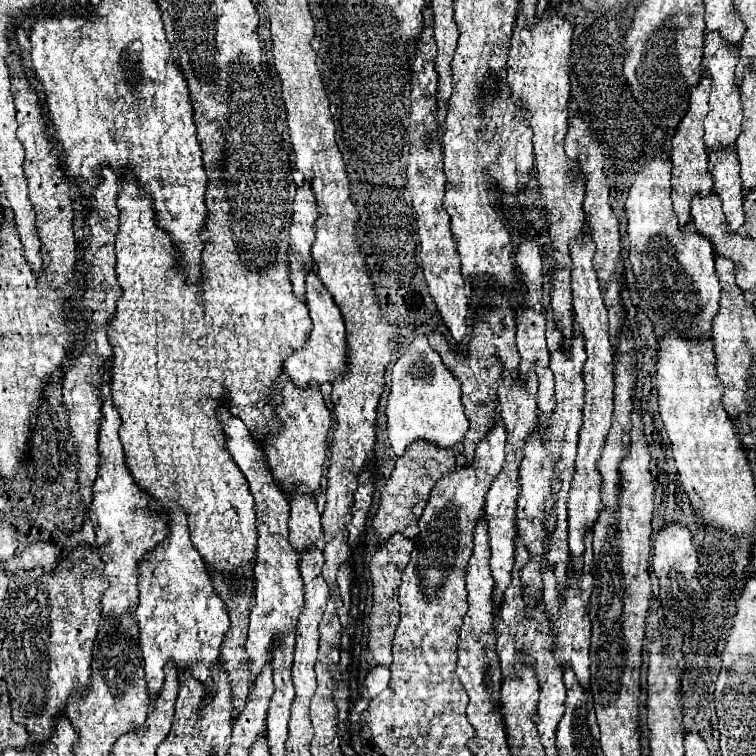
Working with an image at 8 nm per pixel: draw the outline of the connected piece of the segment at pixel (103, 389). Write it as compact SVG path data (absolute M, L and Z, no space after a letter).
M103 369L103 383L99 387L101 393L101 411L103 417L99 421L99 471L97 479L93 483L93 503L89 509L89 517L95 525L97 533L97 547L101 551L101 559L105 563L103 575L109 581L107 591L103 593L103 611L113 611L115 617L123 615L125 611L131 611L133 605L137 605L139 589L139 561L145 557L147 551L153 551L167 535L169 527L161 513L155 511L155 501L145 495L135 479L131 477L127 465L125 465L125 453L119 441L119 413L111 403L111 375L109 369Z

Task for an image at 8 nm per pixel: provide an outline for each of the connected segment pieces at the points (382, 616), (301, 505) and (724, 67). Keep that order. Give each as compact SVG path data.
M393 533L379 549L377 553L371 557L369 563L369 571L371 571L371 579L373 579L373 609L369 615L369 651L373 653L375 661L379 665L389 667L391 665L391 643L395 637L395 629L399 623L399 603L397 603L397 587L403 575L405 565L409 563L409 555L413 551L415 543L413 539L407 539L401 533Z
M293 491L289 503L289 541L299 553L303 553L307 547L313 547L321 535L321 515L311 495L301 495Z
M707 33L705 35L705 49L703 49L703 65L711 73L711 101L709 113L705 117L705 145L709 151L713 149L733 149L735 139L741 133L741 95L739 85L735 83L735 65L739 59L739 47L729 47L721 35Z

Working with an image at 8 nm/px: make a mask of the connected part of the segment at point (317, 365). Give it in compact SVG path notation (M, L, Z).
M305 265L303 271L305 271L305 285L307 285L307 307L309 307L309 317L313 321L313 329L309 333L309 339L305 341L305 347L301 347L301 351L293 351L293 355L289 355L289 359L285 359L283 363L285 371L299 387L307 387L311 381L317 381L319 385L333 383L339 375L347 373L345 371L347 369L345 325L339 307L335 305L331 293L325 289L325 285L315 275L315 271L309 265Z

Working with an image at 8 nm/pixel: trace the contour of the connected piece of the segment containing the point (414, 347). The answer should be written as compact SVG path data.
M417 335L405 353L393 365L393 383L387 403L387 433L397 457L403 455L409 443L425 439L439 447L453 447L463 441L469 421L463 411L459 381L441 361L439 353L427 343L427 335Z

